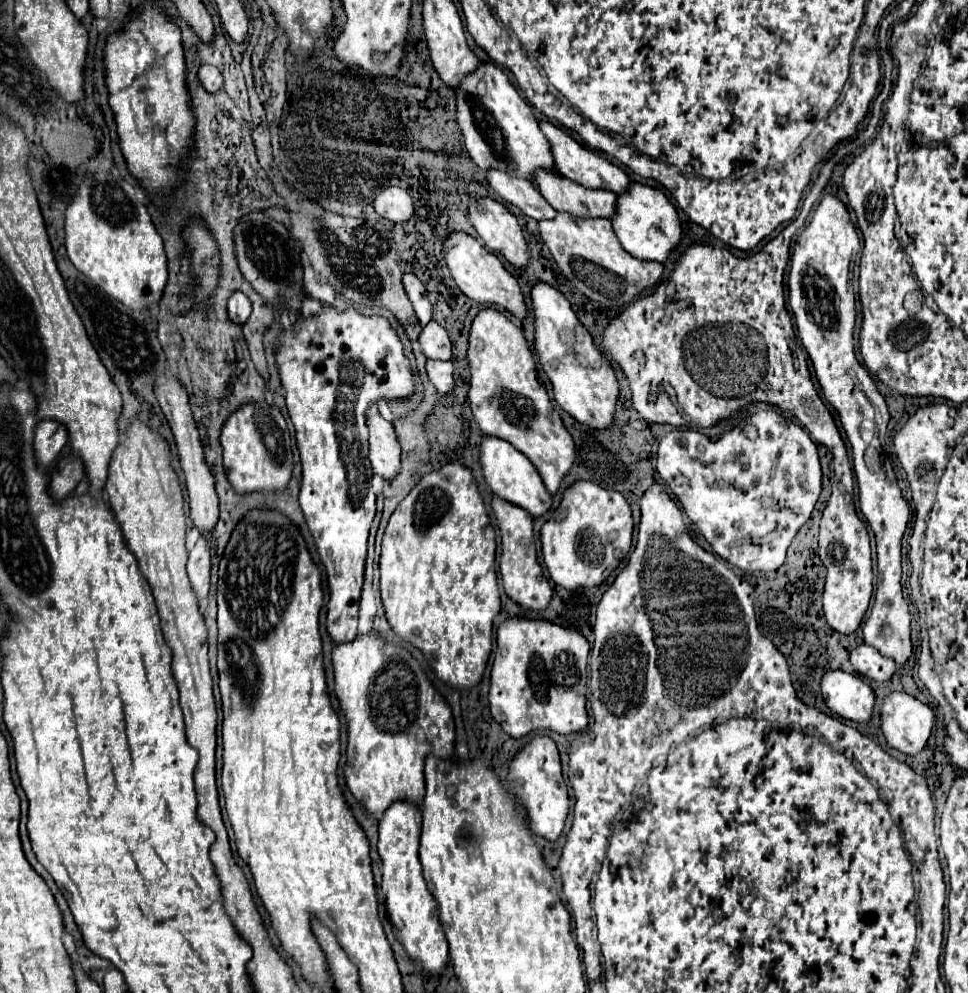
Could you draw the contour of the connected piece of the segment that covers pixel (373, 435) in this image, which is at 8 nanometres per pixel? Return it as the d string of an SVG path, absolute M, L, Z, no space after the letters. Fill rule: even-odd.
M379 405L367 409L367 429L369 429L369 461L375 473L385 479L399 473L399 443L395 439L393 425L385 421L379 413Z

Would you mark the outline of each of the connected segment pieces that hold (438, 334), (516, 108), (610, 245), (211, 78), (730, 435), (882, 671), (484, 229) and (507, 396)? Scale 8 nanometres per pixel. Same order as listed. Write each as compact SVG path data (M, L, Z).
M429 321L423 327L423 331L419 335L419 345L427 359L441 359L441 361L451 359L449 335L437 321Z
M479 61L455 89L457 123L463 131L471 159L485 171L489 167L515 173L515 177L529 177L537 167L555 169L551 147L541 133L537 119L519 91L513 87L503 69L495 63Z
M557 213L555 219L539 221L539 231L557 267L573 287L607 309L623 309L635 299L635 295L657 283L663 273L659 261L641 261L627 253L619 245L611 221L603 217L573 217L569 213Z
M201 65L199 67L199 83L203 85L205 91L215 93L215 91L219 91L223 87L223 77L221 77L221 73L219 73L217 67L213 67L213 65Z
M769 407L765 411L753 413L745 419L739 419L739 423L735 423L733 427L729 427L725 433L721 433L721 437L717 441L712 441L705 433L695 433L691 429L673 429L669 431L661 443L659 443L659 455L657 455L656 472L659 473L661 481L675 493L675 497L679 499L681 507L685 509L687 517L699 527L701 535L709 541L709 545L713 547L713 551L729 561L731 565L743 569L743 571L775 571L785 563L785 551L791 545L793 537L797 535L797 531L809 521L811 511L815 509L815 503L821 495L821 487L823 487L823 473L821 473L821 463L819 463L819 453L817 453L817 445L811 441L809 433L795 423L789 423L779 411L775 411L775 407Z
M865 643L851 651L851 665L859 675L875 681L887 681L895 671L895 661L891 661L891 657L881 655L875 647Z
M473 197L467 211L471 225L487 249L501 253L515 267L525 267L529 263L529 249L521 227L505 203L491 197Z
M493 307L481 309L471 323L467 359L469 359L469 369L471 369L469 407L475 417L475 423L479 425L479 429L485 435L501 437L501 439L509 441L511 445L515 445L515 449L519 449L523 455L527 455L527 459L539 471L549 493L555 493L561 479L565 477L565 473L569 471L569 467L575 459L575 445L573 445L573 439L571 439L569 431L565 429L561 417L553 409L547 391L539 385L533 353L529 351L521 329L517 325L513 325L501 311L493 309Z

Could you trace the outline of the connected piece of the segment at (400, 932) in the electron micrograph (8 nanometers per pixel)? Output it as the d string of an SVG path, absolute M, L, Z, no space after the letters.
M393 803L379 821L379 855L383 861L381 891L389 919L395 927L397 941L405 947L409 957L433 977L439 977L447 965L447 939L439 925L435 901L425 885L419 861L419 835L421 835L421 809L411 803Z

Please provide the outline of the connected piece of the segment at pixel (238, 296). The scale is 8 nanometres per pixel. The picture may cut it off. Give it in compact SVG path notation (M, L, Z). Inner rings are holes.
M235 291L229 297L227 313L231 315L231 321L245 323L249 319L249 315L251 315L251 301L249 301L249 297L243 291Z

